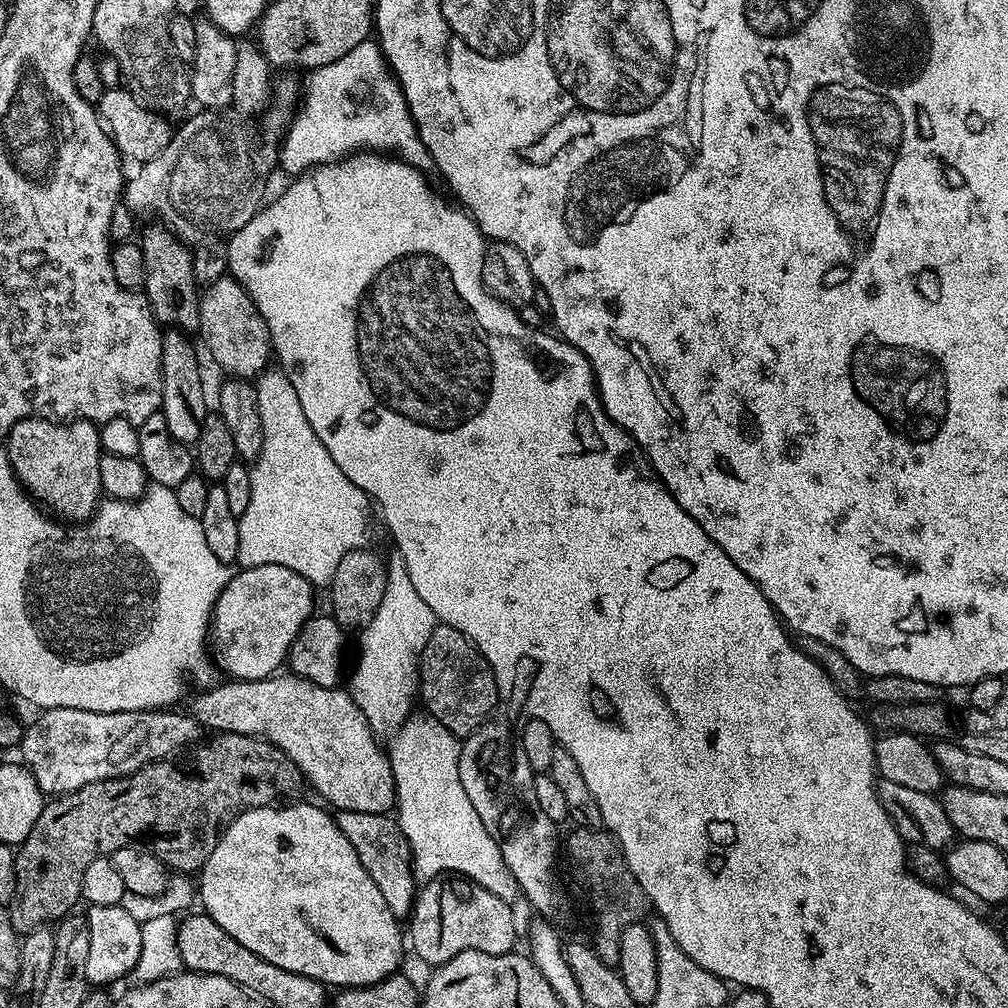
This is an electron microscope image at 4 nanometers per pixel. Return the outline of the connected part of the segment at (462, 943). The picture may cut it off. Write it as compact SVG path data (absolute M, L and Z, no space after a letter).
M445 874L436 876L430 881L427 881L416 893L416 905L412 908L410 923L412 923L412 936L410 932L410 948L416 951L416 956L420 960L425 960L428 966L439 966L445 964L450 958L454 958L458 954L462 954L466 950L478 950L482 954L506 954L513 951L516 945L516 916L512 913L513 905L507 900L498 898L498 894L490 894L490 890L486 890L482 886L478 886L474 881L466 879L465 876L455 874Z

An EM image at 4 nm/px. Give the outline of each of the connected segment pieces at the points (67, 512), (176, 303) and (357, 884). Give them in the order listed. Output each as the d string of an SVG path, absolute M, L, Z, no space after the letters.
M30 416L13 426L6 443L14 474L33 500L41 505L49 504L53 513L61 512L68 522L92 519L92 513L102 499L98 474L102 455L100 429L93 421L73 418L67 422L53 422Z
M159 227L146 229L144 240L139 241L142 254L146 258L146 282L142 291L148 297L157 324L185 334L192 334L200 326L202 295L194 276L193 249L185 241L179 239L171 228Z
M292 804L289 808L276 808L280 806L269 806L266 808L251 808L249 812L243 812L239 818L231 824L231 826L220 833L220 841L218 846L214 846L214 854L210 854L210 858L204 863L204 867L198 873L198 900L204 903L203 911L211 920L218 922L218 926L222 926L222 930L226 930L226 934L230 934L230 938L234 938L234 942L242 942L242 946L246 946L246 950L250 950L254 954L258 954L258 958L266 958L266 962L274 962L274 966L282 966L282 970L290 970L294 974L306 974L306 978L314 978L321 980L325 986L331 986L336 990L345 988L365 988L371 984L382 982L388 976L397 975L400 959L404 956L404 948L406 952L406 936L400 933L401 921L394 914L390 914L390 906L386 906L386 901L382 898L382 894L378 891L378 886L374 886L374 878L370 878L370 874L366 874L366 870L362 866L362 862L358 862L358 854L354 854L354 846L350 846L350 842L346 842L346 834L342 834L342 830L336 825L335 819L331 815L327 816L320 808L315 808L312 804Z

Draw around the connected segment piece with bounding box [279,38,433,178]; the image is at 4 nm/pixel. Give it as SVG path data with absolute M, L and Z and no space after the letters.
M375 39L362 41L336 62L315 69L309 76L312 77L308 80L308 89L305 92L303 89L300 108L298 104L279 145L280 164L289 172L289 177L295 178L303 171L315 168L317 164L331 164L362 151L387 154L421 170L433 167L432 156L420 140L400 84L392 75L384 51Z

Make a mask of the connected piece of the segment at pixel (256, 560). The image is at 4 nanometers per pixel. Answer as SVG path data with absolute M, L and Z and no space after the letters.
M276 366L269 367L254 383L258 394L258 414L262 418L262 450L260 459L250 468L250 506L246 506L239 517L238 561L246 568L267 564L286 566L286 570L302 574L302 578L314 586L331 585L338 562L354 550L369 547L364 491L354 486L342 470L338 470L338 462L330 458L330 450L326 450L318 434L314 434L314 426L310 426L306 419L302 402L298 402L298 394L294 386L290 386L290 378L285 372Z

